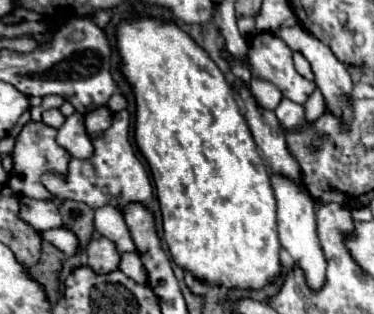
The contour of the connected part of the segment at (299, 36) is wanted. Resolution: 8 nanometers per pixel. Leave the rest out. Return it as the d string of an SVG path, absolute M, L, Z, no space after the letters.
M283 23L283 25L277 27L275 35L277 35L291 51L301 53L301 55L309 61L309 65L311 65L311 69L313 69L313 75L315 75L315 83L317 83L317 87L321 89L327 107L329 107L331 111L335 111L335 115L339 115L339 117L343 117L345 121L349 121L349 119L351 119L351 109L347 107L349 95L347 95L347 97L343 97L343 95L351 91L353 81L351 81L351 75L349 75L347 67L333 55L333 51L331 51L325 43L321 43L311 31L307 31L307 29L301 27L299 23L295 23L295 25L285 25L285 23Z

